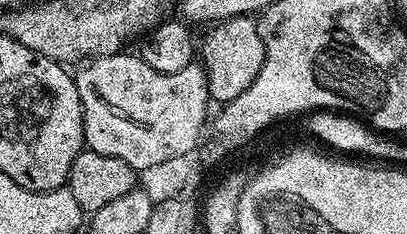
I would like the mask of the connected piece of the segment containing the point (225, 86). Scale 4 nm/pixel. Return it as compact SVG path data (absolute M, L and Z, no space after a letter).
M250 16L230 18L207 30L210 31L200 38L200 65L206 73L206 87L211 99L215 103L225 104L240 96L240 92L244 92L244 88L256 80L260 68L266 63L266 49L258 23Z

